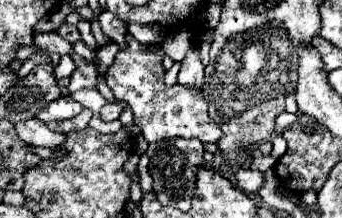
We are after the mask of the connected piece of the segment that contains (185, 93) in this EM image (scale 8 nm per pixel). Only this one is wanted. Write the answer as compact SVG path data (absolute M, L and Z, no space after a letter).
M127 35L127 51L119 51L115 63L109 67L105 81L117 99L129 103L135 113L135 123L141 127L147 143L155 143L171 137L195 137L203 143L215 143L221 137L221 129L211 121L207 113L207 101L203 99L199 89L187 89L183 85L167 87L163 83L163 51L147 51L145 45L137 43L131 35Z

